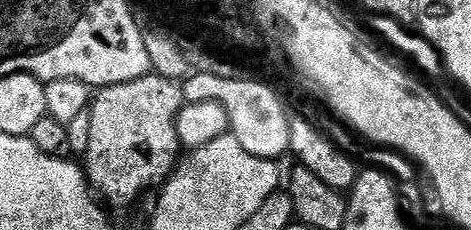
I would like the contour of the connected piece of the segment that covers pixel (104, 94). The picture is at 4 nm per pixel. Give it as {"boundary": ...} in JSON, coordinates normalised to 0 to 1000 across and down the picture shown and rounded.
{"boundary":[[[327,322],[282,357],[236,365],[200,404],[189,457],[193,526],[180,761],[191,813],[212,857],[219,848],[229,891],[270,904],[318,817],[329,826],[355,796],[384,691],[372,517],[389,461],[386,378],[369,348]]]}

